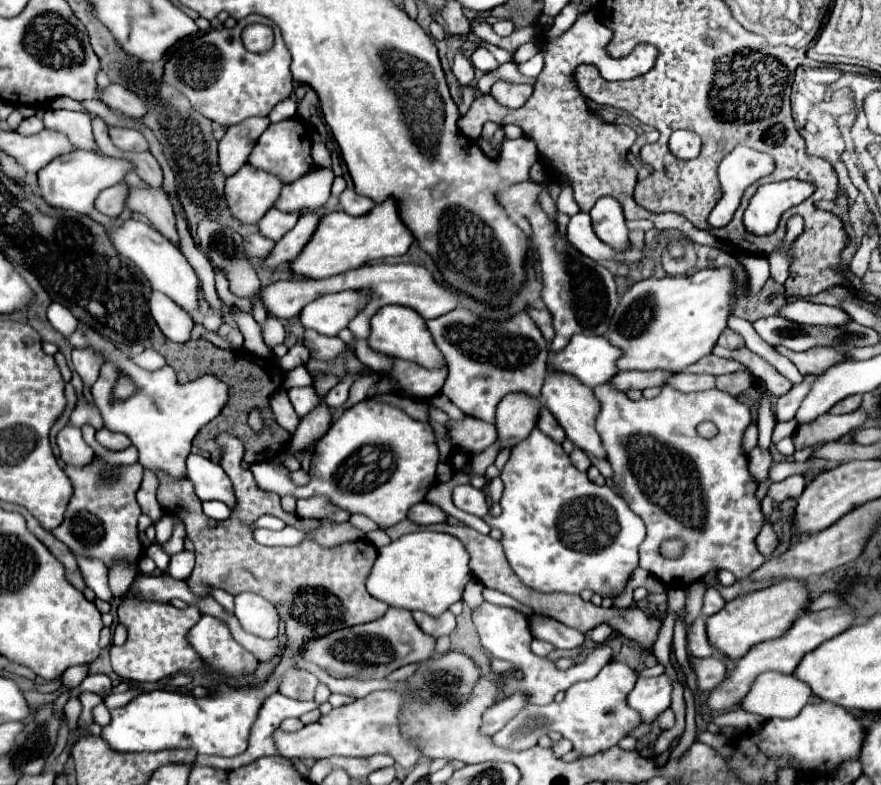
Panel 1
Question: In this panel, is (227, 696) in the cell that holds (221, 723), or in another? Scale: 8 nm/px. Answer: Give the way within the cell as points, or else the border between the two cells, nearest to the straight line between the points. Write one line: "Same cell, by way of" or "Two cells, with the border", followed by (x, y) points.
Same cell, by way of (217, 726), (210, 719)

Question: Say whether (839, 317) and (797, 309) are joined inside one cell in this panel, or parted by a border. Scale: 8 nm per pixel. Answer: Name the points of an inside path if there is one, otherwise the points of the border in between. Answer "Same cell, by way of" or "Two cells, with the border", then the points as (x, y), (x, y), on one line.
Same cell, by way of (818, 316)

